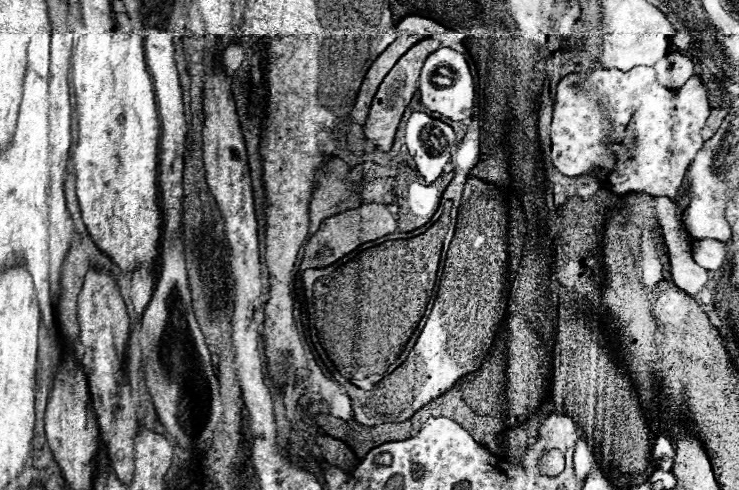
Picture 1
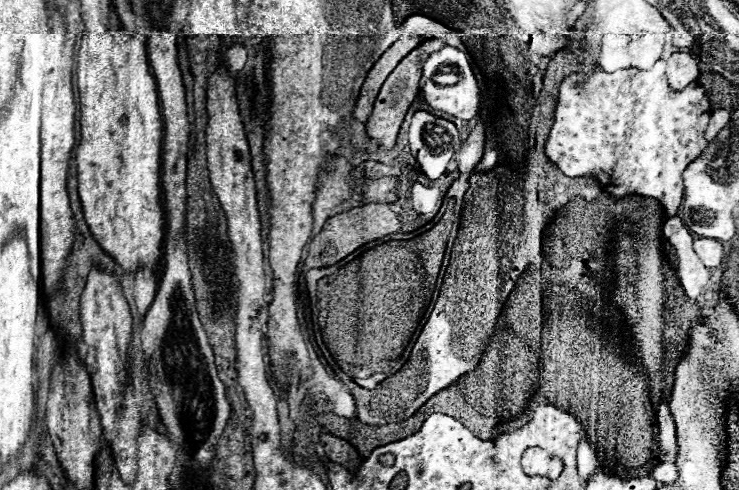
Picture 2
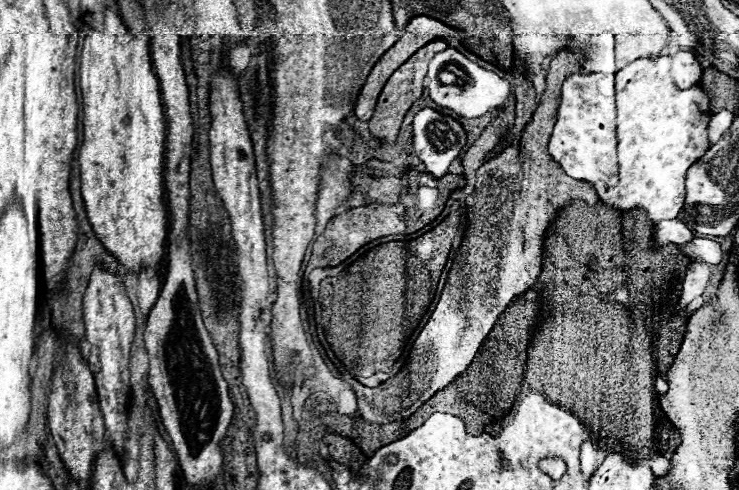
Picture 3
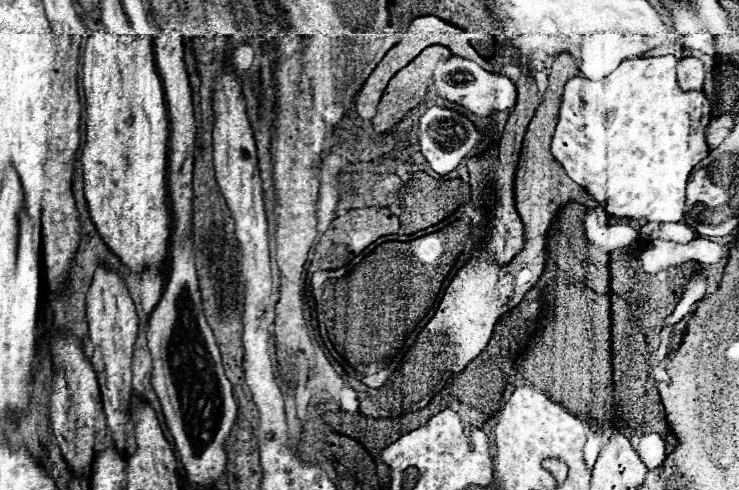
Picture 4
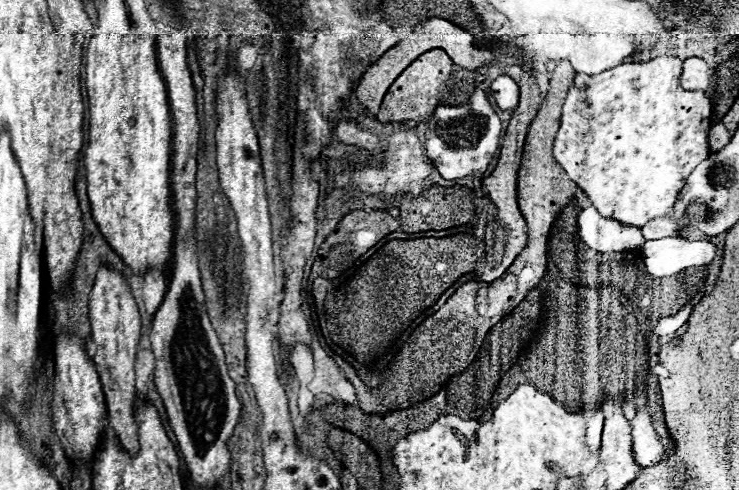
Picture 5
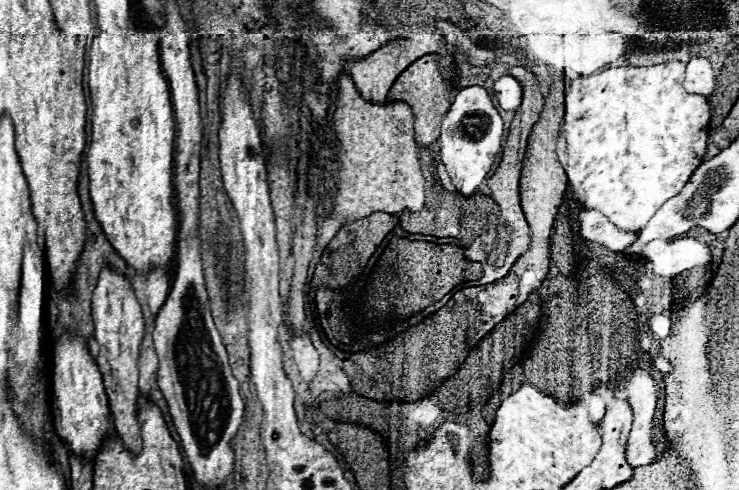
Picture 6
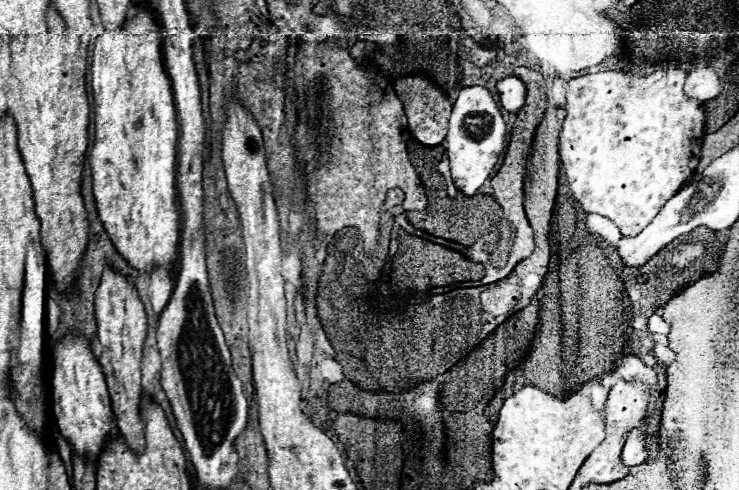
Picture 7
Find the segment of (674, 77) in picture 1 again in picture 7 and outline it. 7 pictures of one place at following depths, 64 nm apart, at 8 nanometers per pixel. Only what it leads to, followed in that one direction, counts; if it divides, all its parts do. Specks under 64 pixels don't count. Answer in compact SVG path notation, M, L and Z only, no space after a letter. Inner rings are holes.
M694 64L694 68L686 76L684 94L706 102L706 100L716 98L720 94L720 90L722 90L722 86L720 86L720 80L718 80L716 72L712 70L712 66Z

